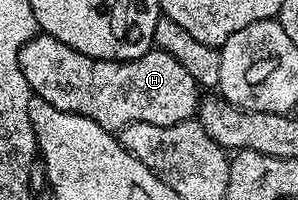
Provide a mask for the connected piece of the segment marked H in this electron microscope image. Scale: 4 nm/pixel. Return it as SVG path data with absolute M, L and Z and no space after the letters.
M45 34L34 36L22 50L20 70L24 70L24 78L28 82L33 95L44 98L48 106L56 106L56 110L64 110L72 114L80 114L107 130L117 130L128 126L128 122L152 122L152 126L176 126L180 122L191 119L198 111L200 89L198 84L172 54L164 54L160 49L151 47L135 60L101 60L88 54L80 54L80 50L72 50L64 42Z

